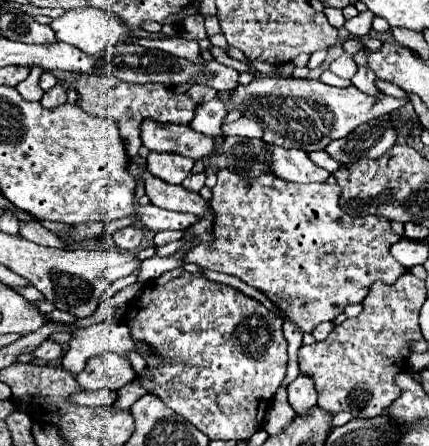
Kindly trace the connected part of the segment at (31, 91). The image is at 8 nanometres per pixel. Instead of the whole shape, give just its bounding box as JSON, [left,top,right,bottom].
[19,68,45,100]

